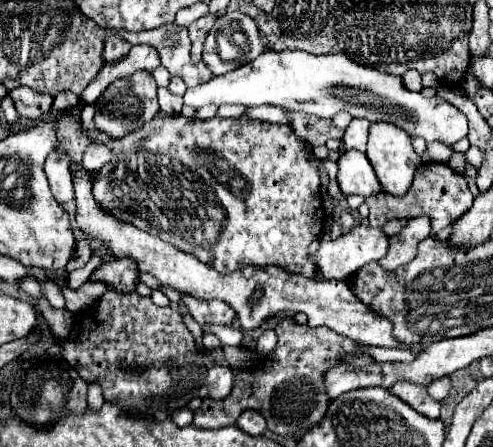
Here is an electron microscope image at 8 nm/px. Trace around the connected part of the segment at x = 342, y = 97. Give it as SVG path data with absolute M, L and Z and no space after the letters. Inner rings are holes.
M265 50L253 62L225 74L215 76L207 84L187 88L183 96L187 106L201 108L205 104L243 104L243 106L281 106L285 110L307 112L317 118L333 118L339 110L347 110L355 118L367 118L369 122L391 122L403 128L411 138L437 140L445 146L467 136L467 118L455 106L439 96L425 98L421 92L409 92L401 86L399 76L379 72L355 64L345 54L315 56L301 50ZM371 96L379 96L385 104L373 104Z

